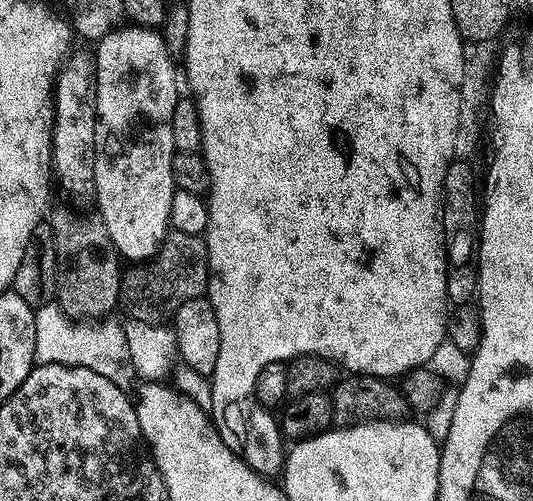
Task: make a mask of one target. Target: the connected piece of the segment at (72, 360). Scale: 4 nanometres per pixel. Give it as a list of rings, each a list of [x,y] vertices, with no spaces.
[[[46,301],[36,308],[33,358],[37,363],[91,369],[99,373],[99,377],[107,377],[107,381],[126,389],[132,388],[133,379],[138,378],[127,347],[125,328],[120,322],[117,324],[113,317],[105,317],[100,321],[78,321],[72,319],[55,301]]]

